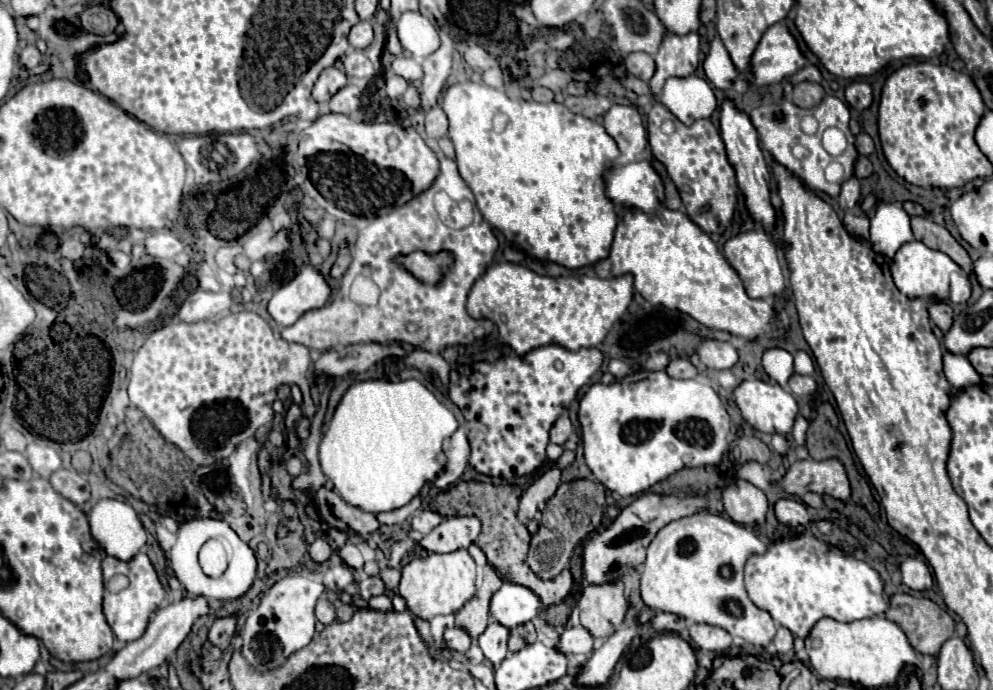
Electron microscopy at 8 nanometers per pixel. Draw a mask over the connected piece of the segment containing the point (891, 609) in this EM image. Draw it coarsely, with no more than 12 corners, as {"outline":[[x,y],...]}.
{"outline":[[892,594],[884,616],[930,656],[954,634],[950,614],[928,598]]}

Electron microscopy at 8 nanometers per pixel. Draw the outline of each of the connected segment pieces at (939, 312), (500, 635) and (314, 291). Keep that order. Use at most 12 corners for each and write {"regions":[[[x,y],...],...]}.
{"regions":[[[946,302],[928,306],[930,320],[942,332],[952,328],[952,308]],[[490,622],[478,646],[492,666],[506,658],[508,628]],[[306,266],[268,302],[280,326],[322,308],[330,296],[324,276]]]}

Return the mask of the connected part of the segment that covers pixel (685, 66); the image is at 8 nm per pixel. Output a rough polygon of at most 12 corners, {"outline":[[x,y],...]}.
{"outline":[[696,32],[666,34],[654,56],[650,94],[668,78],[692,76],[700,62]]}

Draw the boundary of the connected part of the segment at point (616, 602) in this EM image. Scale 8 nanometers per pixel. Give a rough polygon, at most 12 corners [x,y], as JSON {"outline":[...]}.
{"outline":[[622,582],[586,586],[580,622],[608,638],[624,622]]}

